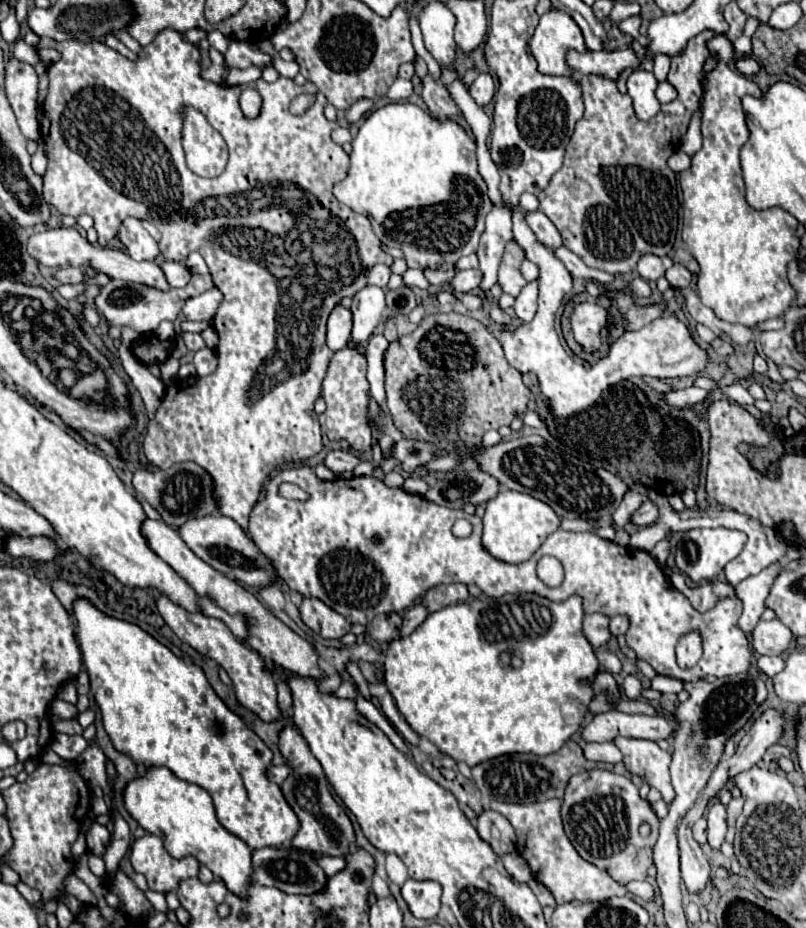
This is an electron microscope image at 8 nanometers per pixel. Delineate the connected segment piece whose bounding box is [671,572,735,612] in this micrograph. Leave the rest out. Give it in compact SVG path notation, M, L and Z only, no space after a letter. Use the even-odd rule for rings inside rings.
M675 572L671 576L671 582L677 590L681 590L693 604L693 608L697 608L699 612L707 612L709 608L713 608L713 604L717 604L717 600L721 600L721 596L733 596L735 590L721 580L709 580L709 582L701 582L695 586L687 584L687 578L681 572Z

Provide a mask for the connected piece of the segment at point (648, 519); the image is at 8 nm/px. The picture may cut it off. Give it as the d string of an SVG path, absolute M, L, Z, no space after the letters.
M645 502L631 518L633 524L637 526L649 526L659 518L659 506L655 502Z

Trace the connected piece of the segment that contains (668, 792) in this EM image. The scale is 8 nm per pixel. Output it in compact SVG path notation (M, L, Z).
M617 738L615 746L623 752L623 762L629 772L641 776L649 786L657 788L667 804L673 802L675 790L669 778L669 752L661 750L651 740Z

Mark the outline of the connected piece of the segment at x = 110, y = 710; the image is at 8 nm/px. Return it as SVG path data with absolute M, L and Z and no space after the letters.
M85 598L75 602L75 620L77 642L89 672L91 692L103 710L103 726L113 746L127 754L135 764L143 764L145 768L165 766L181 780L189 780L205 788L215 802L219 822L235 836L241 836L241 840L245 840L253 850L291 842L299 830L299 820L287 804L281 788L267 778L273 752L235 712L223 704L209 686L205 672L195 664L185 664L139 626L101 614Z

